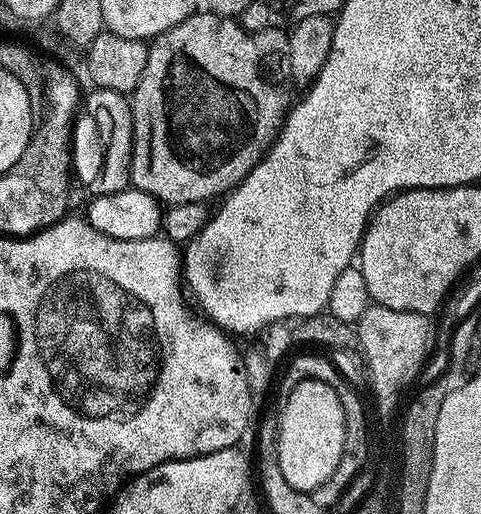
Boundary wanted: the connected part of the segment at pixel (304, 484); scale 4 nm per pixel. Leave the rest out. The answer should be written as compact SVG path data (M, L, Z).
M304 380L288 389L285 409L279 415L277 434L277 457L283 478L295 486L312 494L339 466L339 458L345 445L345 411L339 394L327 386L327 382Z

